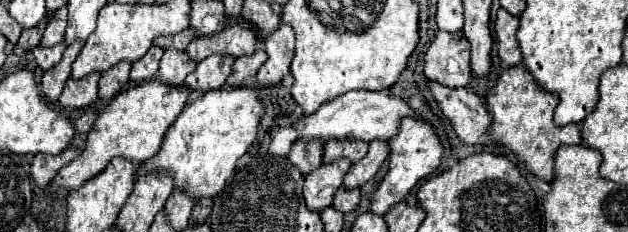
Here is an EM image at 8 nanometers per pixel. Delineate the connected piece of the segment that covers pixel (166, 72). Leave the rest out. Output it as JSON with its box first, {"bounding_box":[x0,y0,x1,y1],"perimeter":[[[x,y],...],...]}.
{"bounding_box":[159,49,197,85],"perimeter":[[[167,49],[163,53],[163,59],[159,63],[159,77],[163,83],[169,85],[183,85],[185,77],[197,67],[197,63],[193,63],[185,53],[175,51],[175,49]]]}

